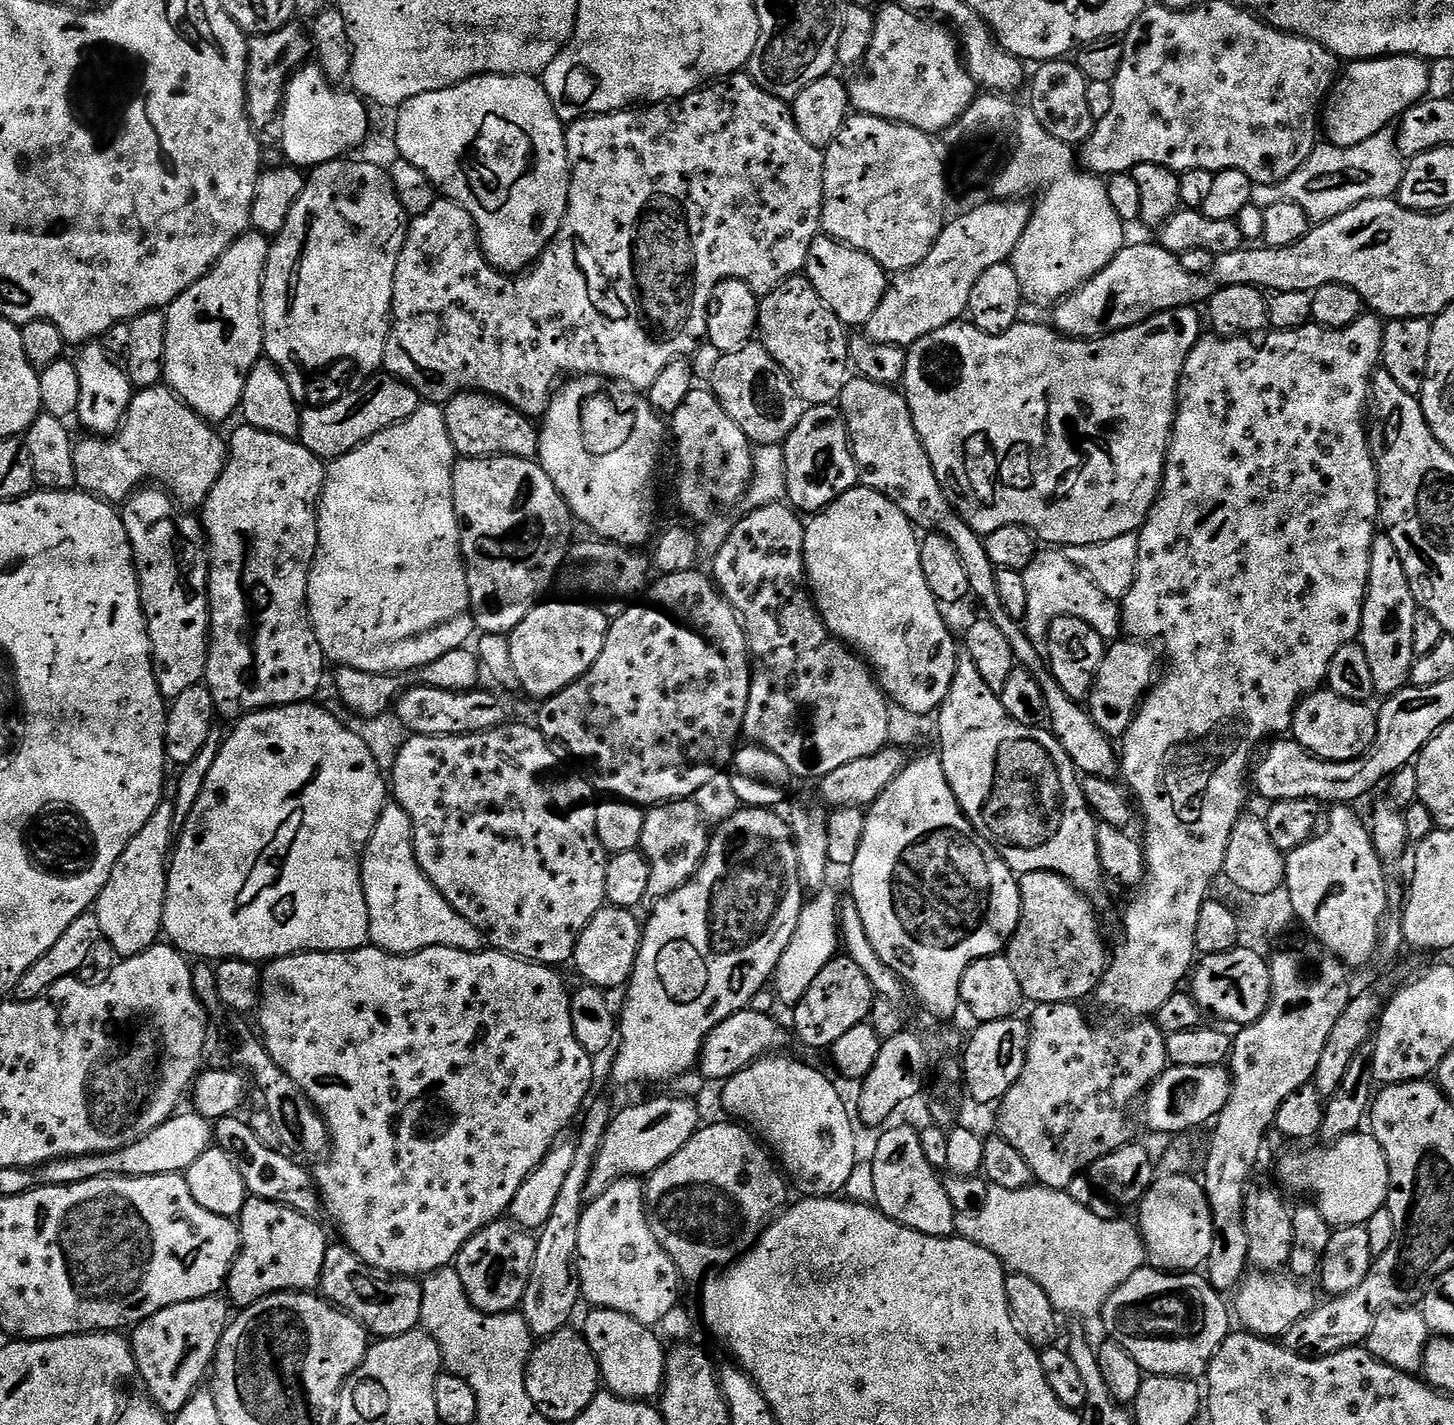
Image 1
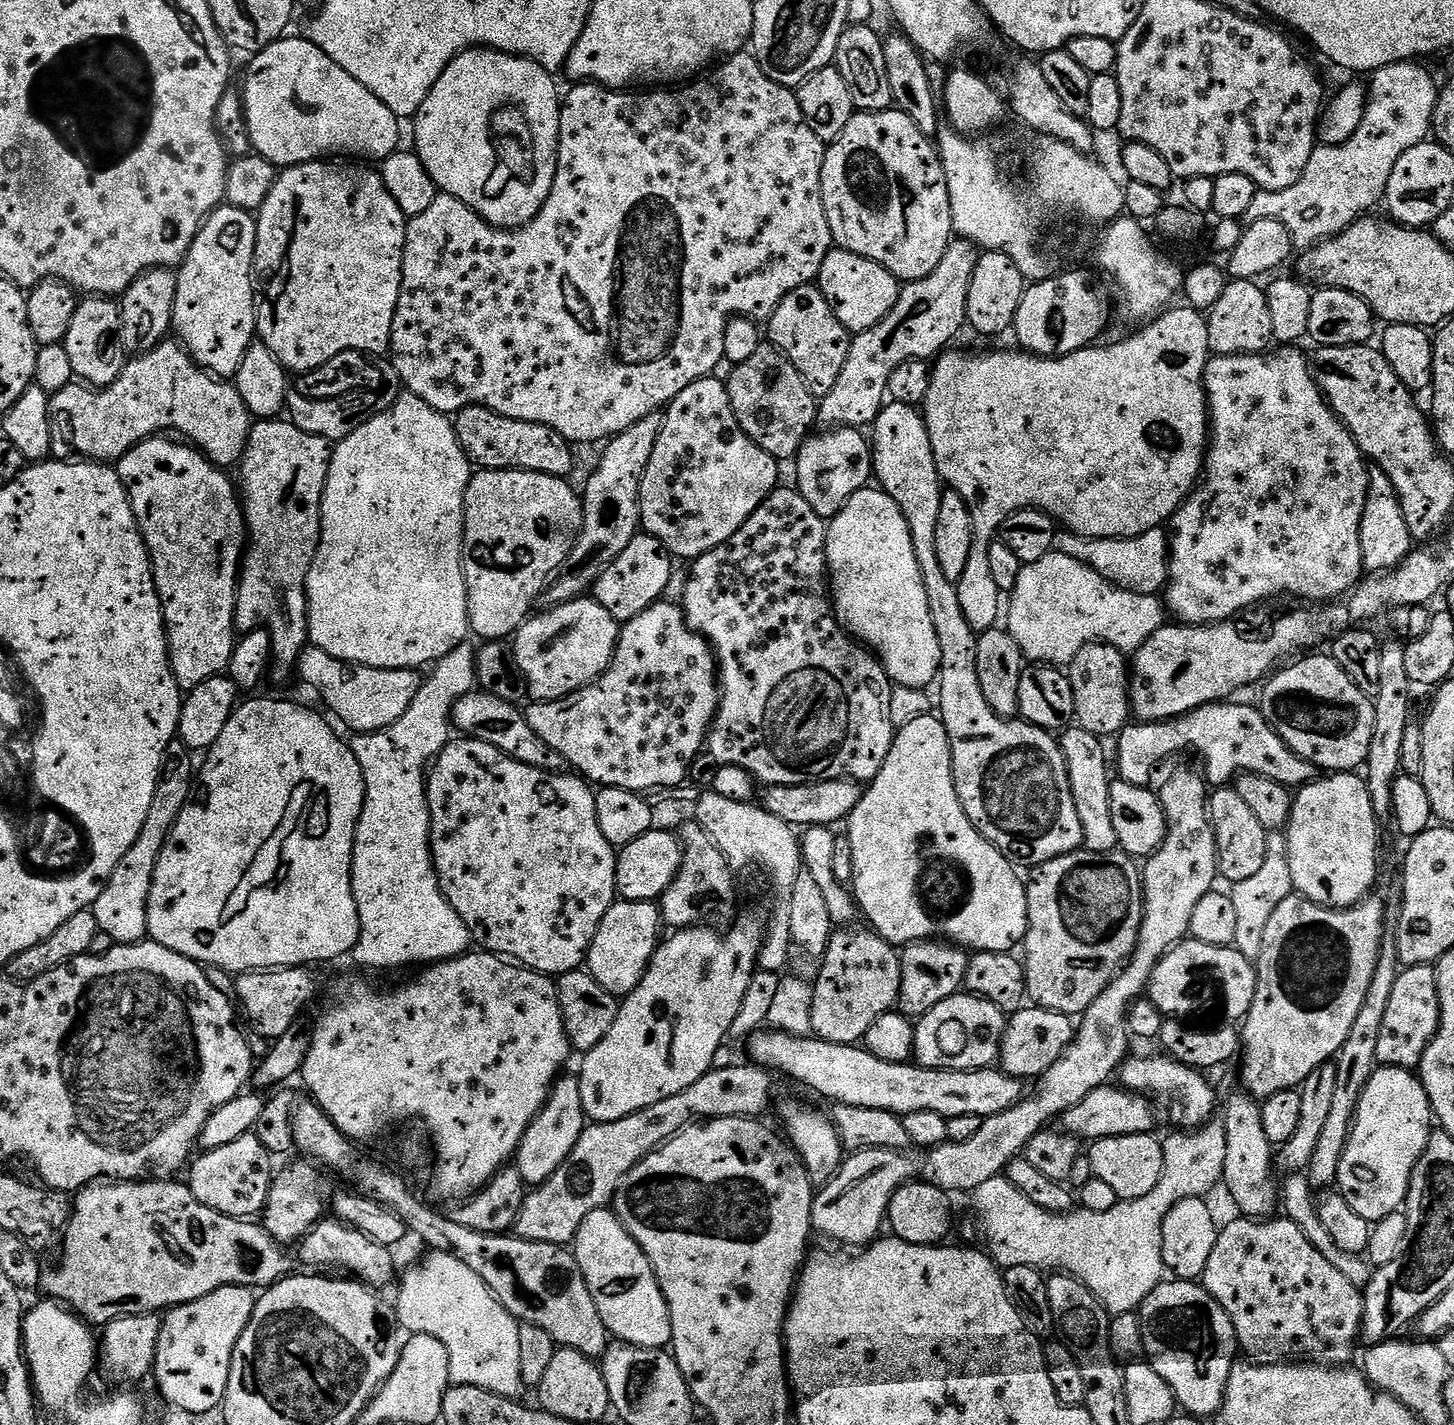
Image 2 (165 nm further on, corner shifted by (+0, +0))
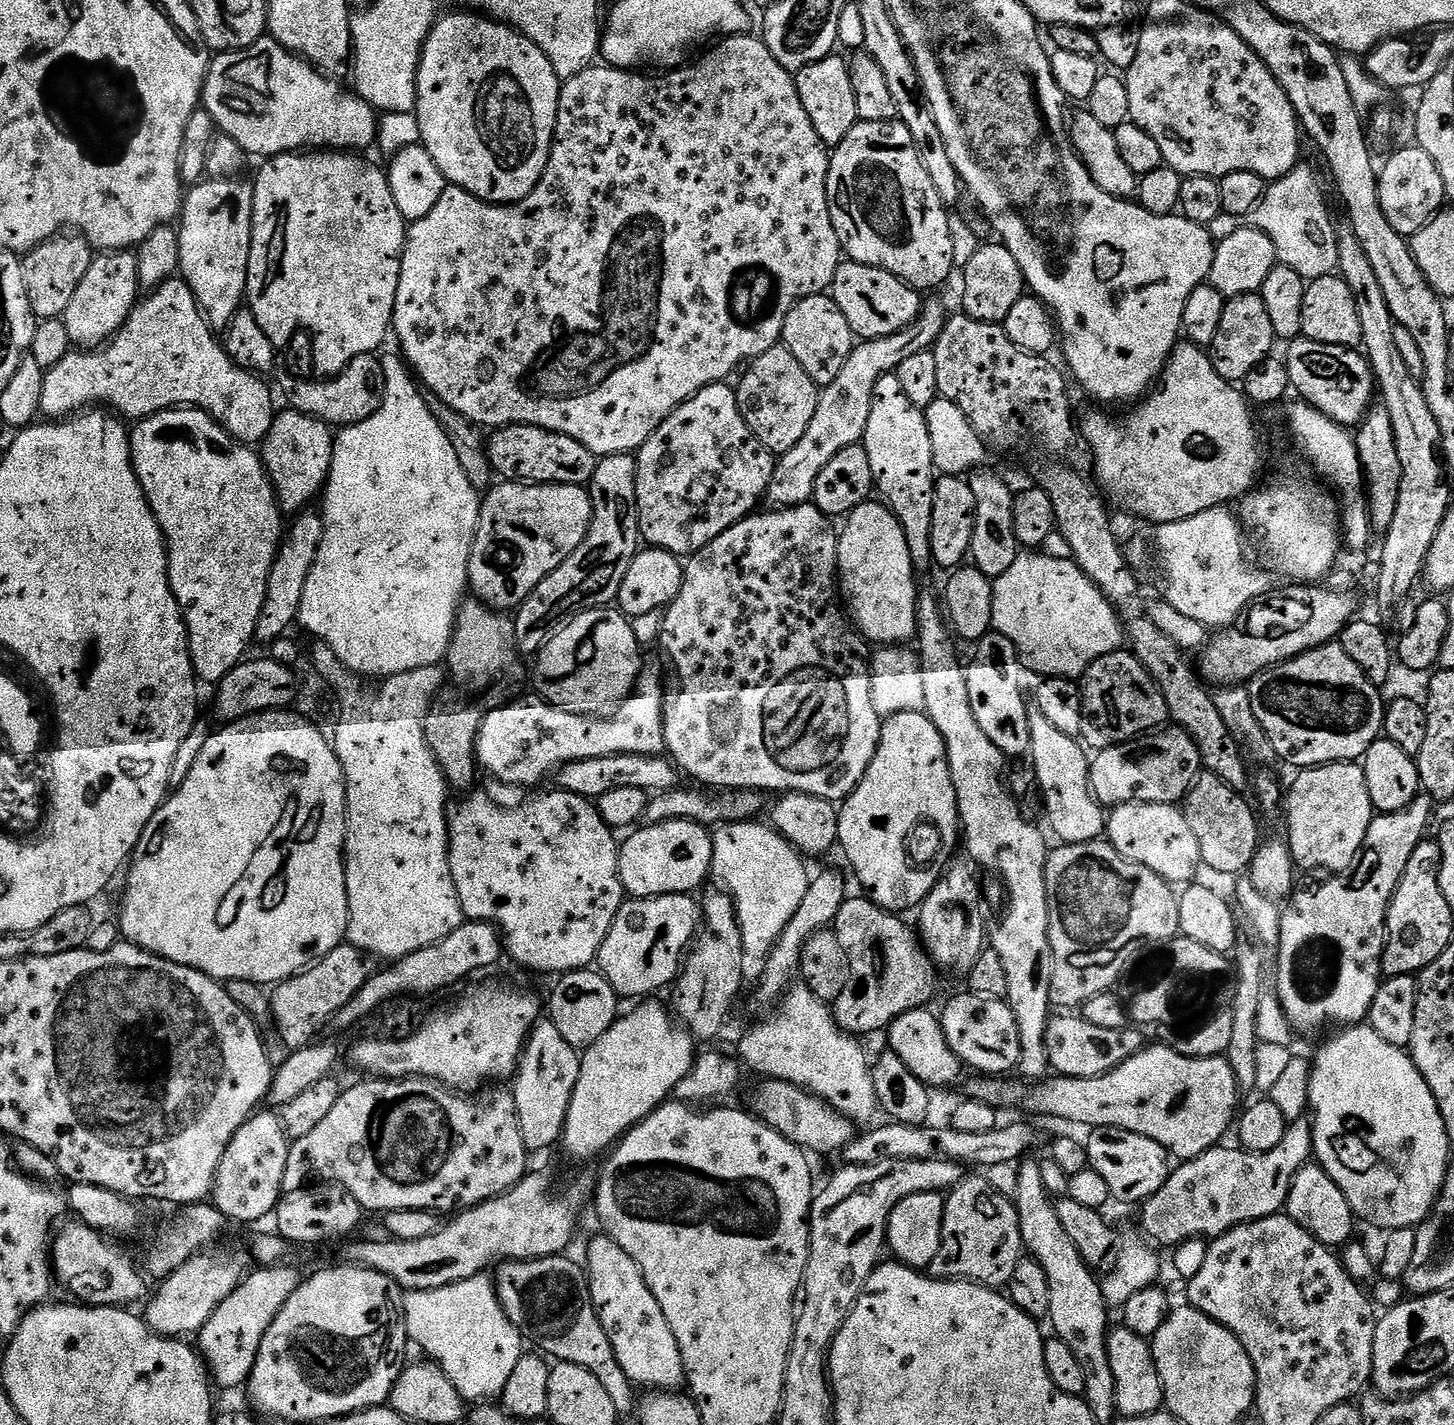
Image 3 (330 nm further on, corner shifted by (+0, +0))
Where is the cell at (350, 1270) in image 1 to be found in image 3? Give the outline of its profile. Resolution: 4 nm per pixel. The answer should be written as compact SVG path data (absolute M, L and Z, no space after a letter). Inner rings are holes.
M320 1182L294 1192L284 1192L274 1213L275 1231L292 1246L324 1244L327 1240L340 1240L343 1236L350 1235L364 1219L366 1213L354 1198L354 1194L331 1182Z

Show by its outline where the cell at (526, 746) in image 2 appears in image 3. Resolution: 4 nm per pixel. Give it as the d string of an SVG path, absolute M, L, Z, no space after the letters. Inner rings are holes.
M610 754L606 758L586 758L578 762L563 764L555 773L559 791L578 794L582 798L599 802L602 794L610 794L610 790L642 790L649 794L668 792L677 787L678 769L671 759L659 756L643 756L642 754Z

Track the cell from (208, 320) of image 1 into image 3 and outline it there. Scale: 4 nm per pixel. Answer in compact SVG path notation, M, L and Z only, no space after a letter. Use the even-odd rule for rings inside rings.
M208 178L195 186L189 187L184 198L182 211L178 217L178 231L180 233L179 275L190 286L201 312L204 313L205 320L212 325L213 329L223 330L228 327L228 323L232 321L234 314L241 311L248 291L248 263L250 262L250 246L252 245L252 184L249 181L244 181L244 178L229 178L227 180Z

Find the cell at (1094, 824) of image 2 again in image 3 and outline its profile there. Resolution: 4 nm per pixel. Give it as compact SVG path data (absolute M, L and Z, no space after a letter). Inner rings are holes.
M1035 702L1029 703L1030 746L1028 756L1036 771L1036 784L1044 795L1044 812L1060 844L1081 844L1101 839L1106 832L1106 808L1092 793L1092 766L1089 753L1079 739L1062 734L1042 714Z

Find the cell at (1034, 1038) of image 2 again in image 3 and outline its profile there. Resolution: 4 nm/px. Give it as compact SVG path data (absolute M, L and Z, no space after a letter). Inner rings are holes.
M1056 1014L1048 1021L1046 1030L1046 1050L1049 1065L1059 1075L1074 1078L1094 1078L1114 1070L1126 1058L1143 1052L1146 1041L1139 1027L1129 1026L1122 1030L1102 1030L1084 1020L1080 1014Z

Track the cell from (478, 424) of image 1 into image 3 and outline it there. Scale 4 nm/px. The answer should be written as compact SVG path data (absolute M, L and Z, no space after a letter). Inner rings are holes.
M507 424L487 437L488 457L493 473L508 482L518 484L579 484L592 483L598 457L582 442L574 442L566 434L542 430L529 424Z

